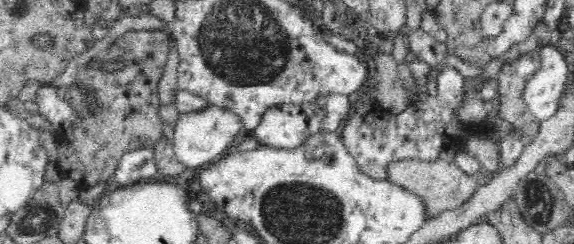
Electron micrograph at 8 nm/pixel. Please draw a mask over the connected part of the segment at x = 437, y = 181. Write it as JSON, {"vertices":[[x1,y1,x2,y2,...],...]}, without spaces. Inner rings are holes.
{"vertices":[[407,159,389,165,389,180,399,186,403,186,423,199,425,206,427,206,428,220,431,220,441,212,457,209,459,205,467,204,478,191,477,187,486,178,487,176,484,174,467,174,455,161]]}

